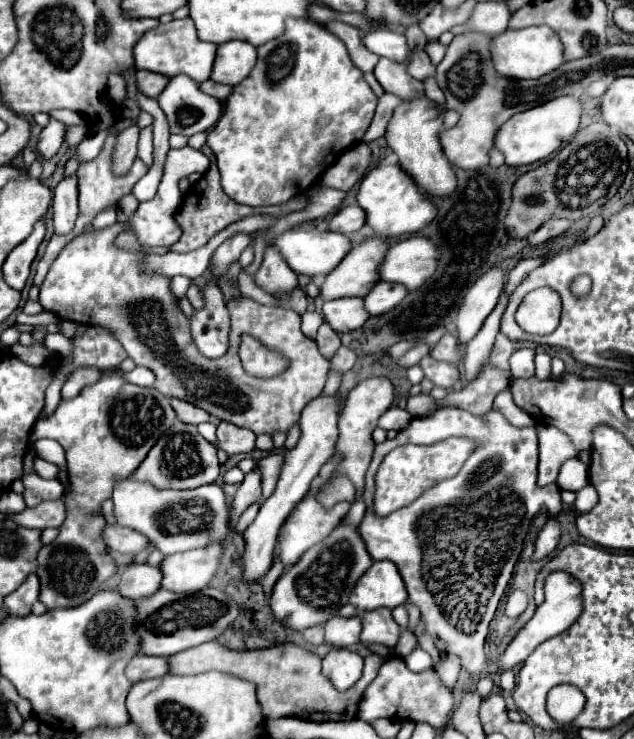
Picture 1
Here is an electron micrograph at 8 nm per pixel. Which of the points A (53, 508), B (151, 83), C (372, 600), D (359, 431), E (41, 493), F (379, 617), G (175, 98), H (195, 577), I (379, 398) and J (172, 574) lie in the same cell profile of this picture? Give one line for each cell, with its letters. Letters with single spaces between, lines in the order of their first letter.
A
B
C
D I
E
F
G
H J

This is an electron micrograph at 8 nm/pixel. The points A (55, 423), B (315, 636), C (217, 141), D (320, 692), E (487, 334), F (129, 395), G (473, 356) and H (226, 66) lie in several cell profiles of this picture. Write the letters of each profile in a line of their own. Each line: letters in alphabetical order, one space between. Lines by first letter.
A F
B
C
D
E G
H

